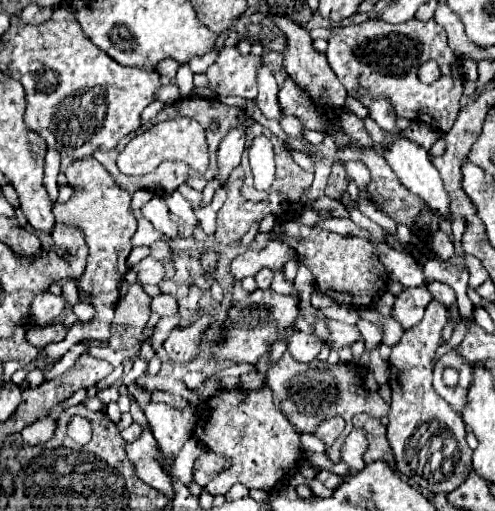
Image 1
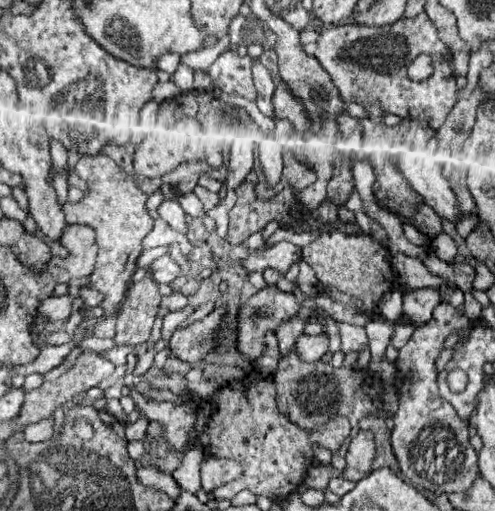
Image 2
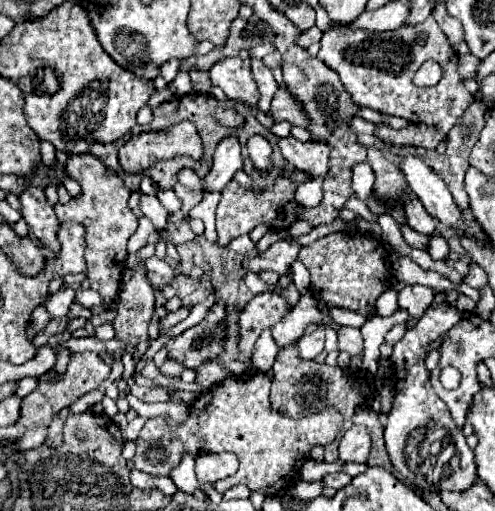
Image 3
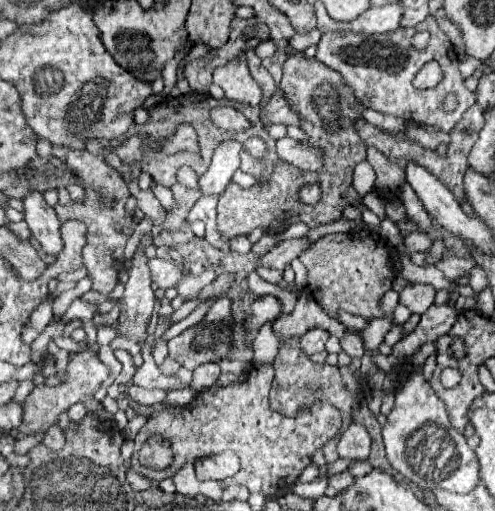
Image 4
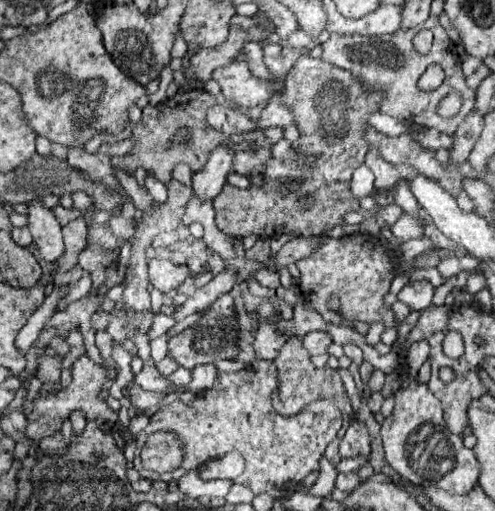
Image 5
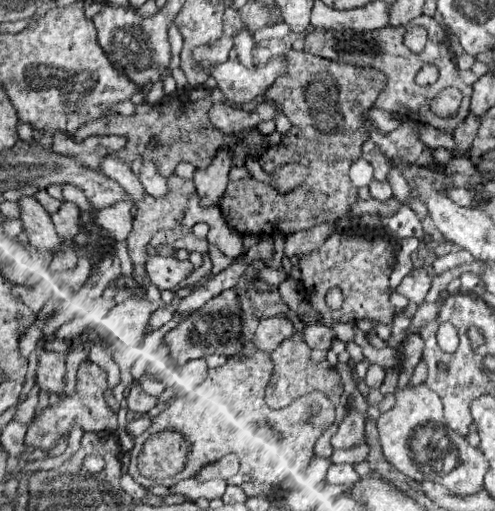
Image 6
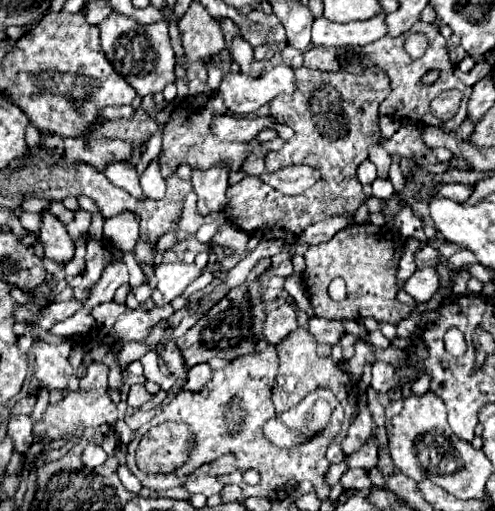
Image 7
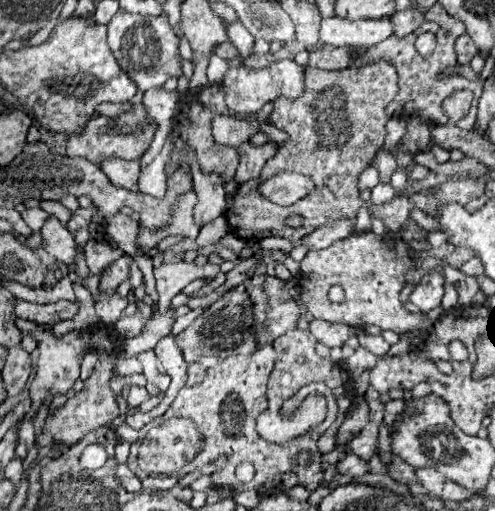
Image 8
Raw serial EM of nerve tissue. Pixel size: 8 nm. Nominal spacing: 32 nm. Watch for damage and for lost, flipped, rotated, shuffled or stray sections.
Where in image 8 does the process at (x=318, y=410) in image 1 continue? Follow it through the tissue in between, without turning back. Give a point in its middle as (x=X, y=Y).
(x=297, y=365)

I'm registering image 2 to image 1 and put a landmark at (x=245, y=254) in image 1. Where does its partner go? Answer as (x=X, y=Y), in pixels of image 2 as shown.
(x=253, y=252)

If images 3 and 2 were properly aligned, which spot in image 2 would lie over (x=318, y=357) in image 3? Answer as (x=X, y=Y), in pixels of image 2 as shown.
(x=323, y=358)

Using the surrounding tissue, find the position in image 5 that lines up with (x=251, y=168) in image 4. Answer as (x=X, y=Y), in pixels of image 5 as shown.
(x=248, y=170)

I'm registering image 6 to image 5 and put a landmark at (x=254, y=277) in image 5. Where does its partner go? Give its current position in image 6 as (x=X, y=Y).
(x=257, y=273)

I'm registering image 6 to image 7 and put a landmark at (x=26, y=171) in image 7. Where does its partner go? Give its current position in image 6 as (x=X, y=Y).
(x=11, y=160)

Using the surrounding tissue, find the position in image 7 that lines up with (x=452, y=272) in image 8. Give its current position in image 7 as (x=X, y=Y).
(x=446, y=261)

